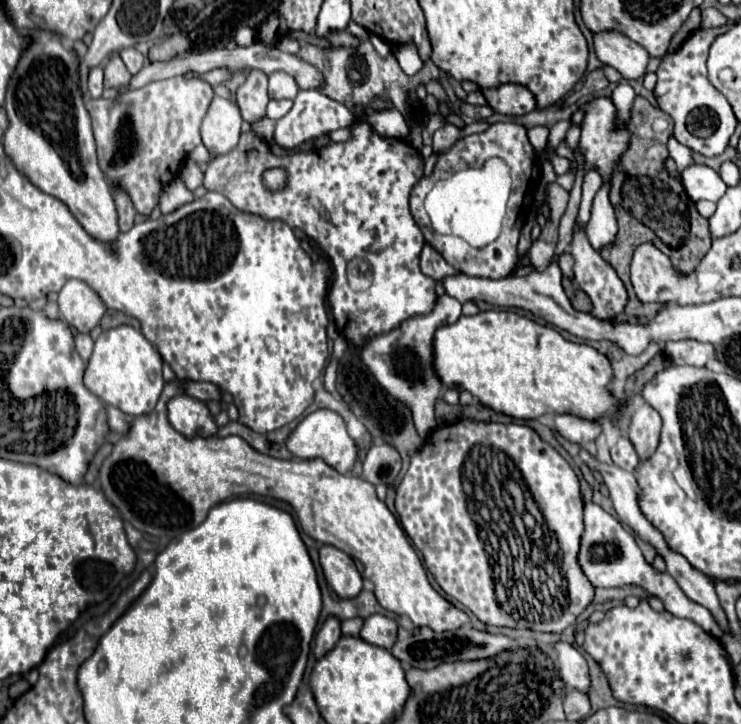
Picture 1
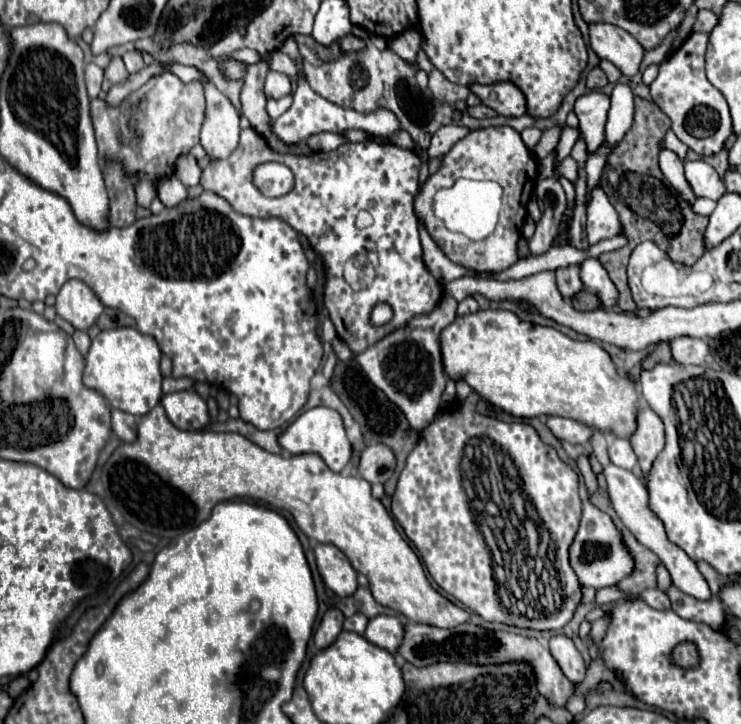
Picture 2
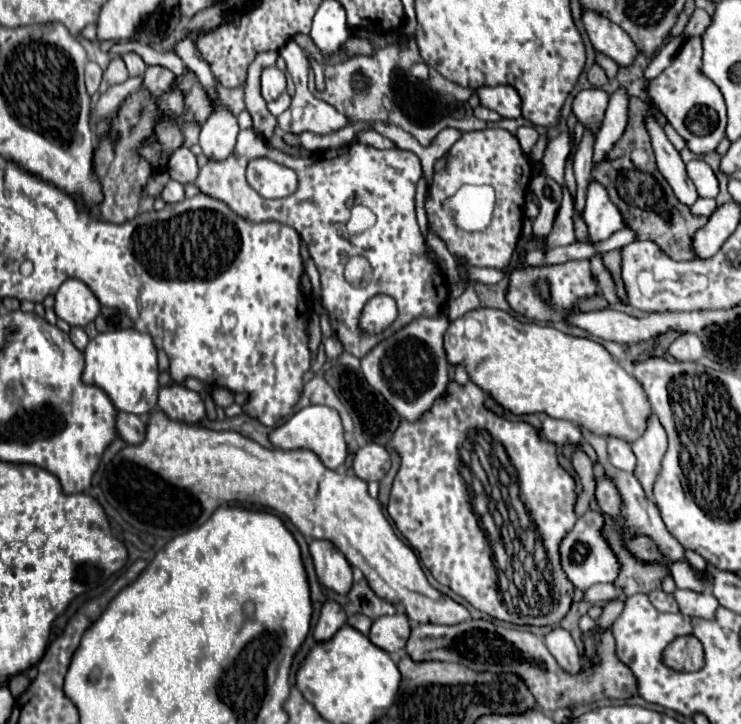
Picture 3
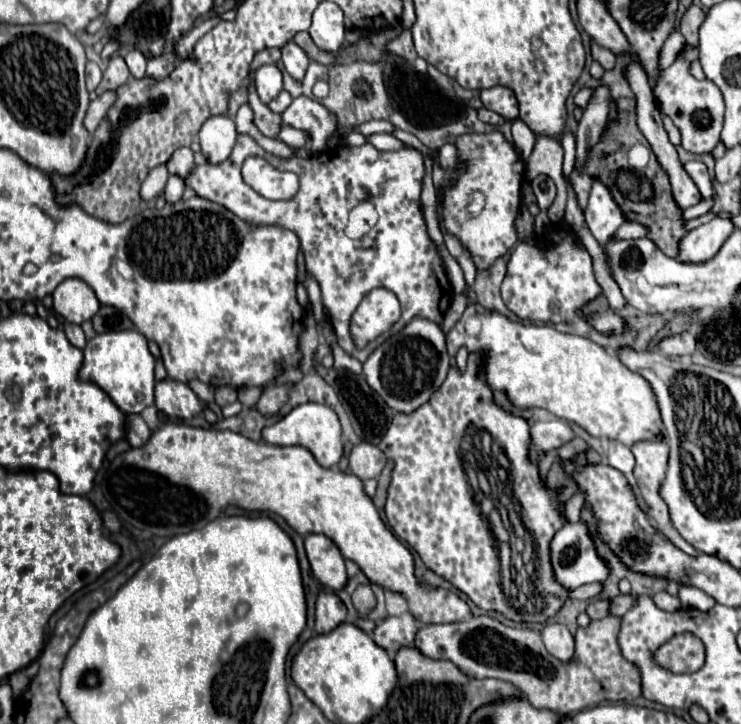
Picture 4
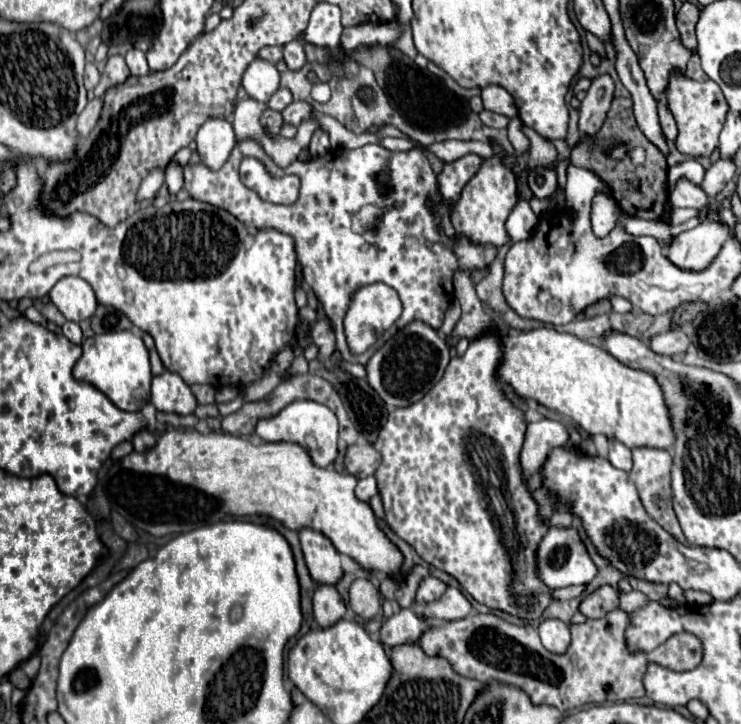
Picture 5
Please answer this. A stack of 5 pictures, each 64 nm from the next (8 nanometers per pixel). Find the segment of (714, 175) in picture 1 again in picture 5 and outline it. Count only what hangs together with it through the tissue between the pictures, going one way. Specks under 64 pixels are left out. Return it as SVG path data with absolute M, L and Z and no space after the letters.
M686 160L682 164L676 164L668 170L668 182L674 184L678 178L688 178L690 182L694 182L696 186L702 186L702 180L704 180L704 166L696 160Z

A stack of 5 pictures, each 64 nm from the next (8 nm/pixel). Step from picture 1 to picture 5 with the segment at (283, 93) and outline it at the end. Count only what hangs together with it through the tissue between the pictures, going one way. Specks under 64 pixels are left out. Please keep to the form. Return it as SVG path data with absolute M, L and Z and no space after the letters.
M256 58L244 72L242 86L246 88L250 98L266 104L272 98L272 94L280 88L280 72L272 62Z

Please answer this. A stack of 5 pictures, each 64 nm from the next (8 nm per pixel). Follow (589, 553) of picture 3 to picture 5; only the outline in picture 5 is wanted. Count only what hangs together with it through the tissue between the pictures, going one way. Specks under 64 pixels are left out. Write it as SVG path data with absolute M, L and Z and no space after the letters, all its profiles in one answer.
M552 528L552 532L544 536L544 540L540 542L540 552L538 552L538 568L540 568L540 580L548 584L550 588L588 584L598 574L598 568L592 562L588 548L582 542L576 528Z

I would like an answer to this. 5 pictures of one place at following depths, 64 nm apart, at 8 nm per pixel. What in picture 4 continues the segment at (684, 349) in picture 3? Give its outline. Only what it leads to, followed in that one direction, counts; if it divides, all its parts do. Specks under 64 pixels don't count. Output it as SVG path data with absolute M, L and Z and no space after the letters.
M684 332L680 336L674 336L674 338L666 338L660 342L660 350L666 354L666 356L692 356L696 352L696 338L690 334L690 332Z

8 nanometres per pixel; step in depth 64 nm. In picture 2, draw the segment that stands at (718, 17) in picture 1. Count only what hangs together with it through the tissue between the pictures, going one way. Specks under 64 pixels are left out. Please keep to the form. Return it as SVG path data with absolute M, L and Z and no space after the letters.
M700 10L698 20L694 24L694 32L712 32L712 28L720 22L720 18L712 10Z

